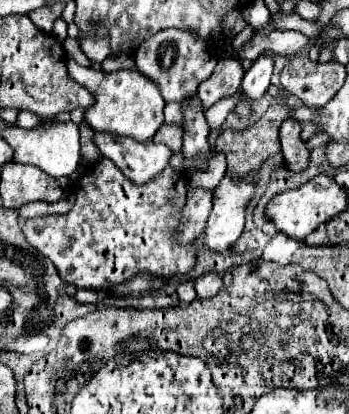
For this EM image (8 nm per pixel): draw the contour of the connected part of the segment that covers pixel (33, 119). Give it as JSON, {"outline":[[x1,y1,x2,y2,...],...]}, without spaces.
{"outline":[[27,110,19,112,19,116,17,116,17,124,23,126,23,128,35,128,39,122,41,122,41,120,39,120,35,114,27,112]]}

